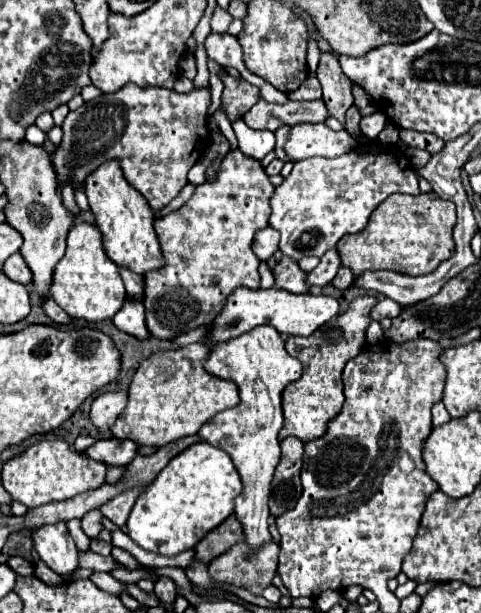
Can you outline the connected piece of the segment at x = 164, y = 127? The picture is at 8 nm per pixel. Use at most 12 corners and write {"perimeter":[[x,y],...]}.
{"perimeter":[[210,89],[86,101],[52,153],[60,191],[116,159],[160,211],[208,147]]}

